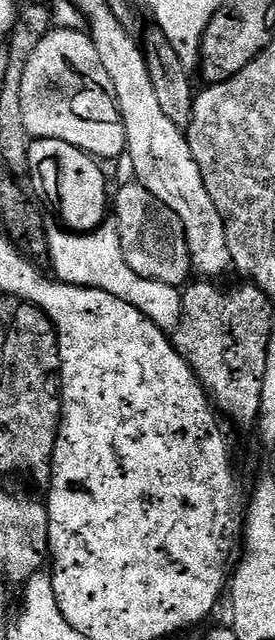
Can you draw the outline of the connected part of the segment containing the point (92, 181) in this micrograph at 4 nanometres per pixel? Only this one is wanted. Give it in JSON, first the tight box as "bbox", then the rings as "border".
{"bbox":[28,138,107,236],"border":[[[39,138],[29,143],[29,168],[28,177],[33,177],[33,186],[61,213],[60,225],[66,231],[74,230],[74,235],[85,236],[88,230],[93,230],[105,218],[107,214],[107,198],[105,202],[105,174],[101,171],[102,163],[92,154],[67,144],[63,140],[51,140]]]}

